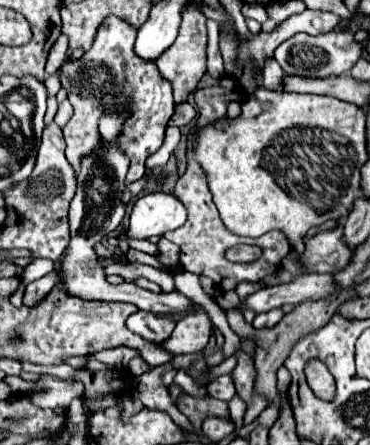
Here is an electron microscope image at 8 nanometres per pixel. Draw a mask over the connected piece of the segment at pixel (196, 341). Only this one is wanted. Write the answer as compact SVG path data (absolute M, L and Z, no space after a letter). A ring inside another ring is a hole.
M196 309L196 313L188 313L188 317L182 317L176 323L168 341L158 343L158 345L162 345L164 351L168 351L172 355L196 353L206 347L208 337L210 337L210 329L212 329L212 321L206 315L206 311Z

